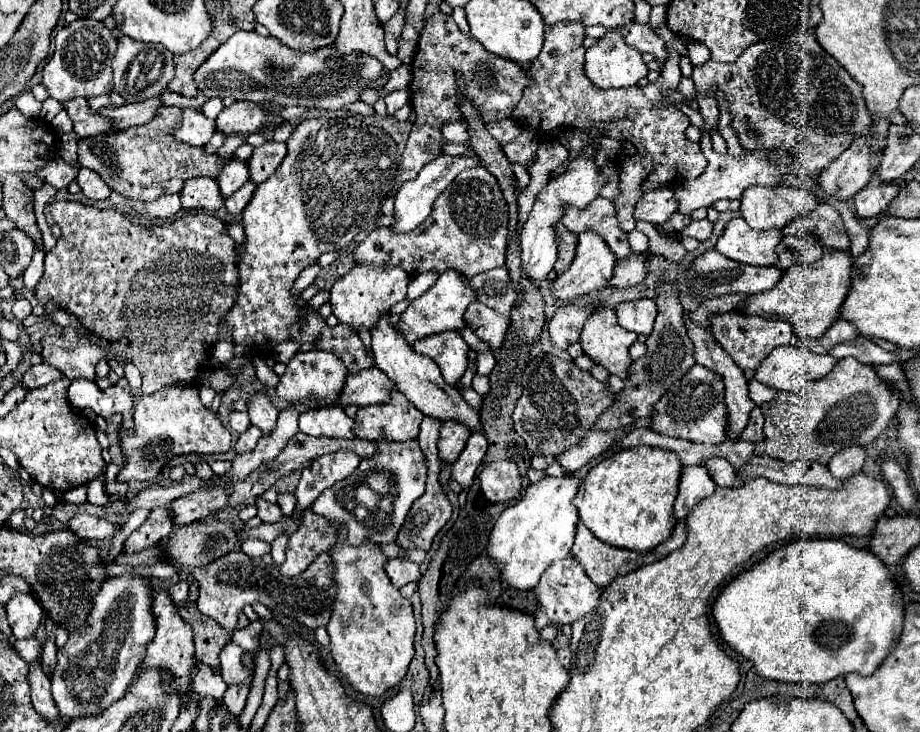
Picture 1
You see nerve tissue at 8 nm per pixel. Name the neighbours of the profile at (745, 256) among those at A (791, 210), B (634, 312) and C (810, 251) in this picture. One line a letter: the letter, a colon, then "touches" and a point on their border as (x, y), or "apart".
A: touches (759, 229)
B: apart
C: touches (777, 251)

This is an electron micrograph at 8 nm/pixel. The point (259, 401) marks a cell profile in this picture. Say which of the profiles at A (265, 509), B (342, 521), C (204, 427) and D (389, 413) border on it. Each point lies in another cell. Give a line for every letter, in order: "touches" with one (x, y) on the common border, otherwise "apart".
A: apart
B: apart
C: apart
D: apart

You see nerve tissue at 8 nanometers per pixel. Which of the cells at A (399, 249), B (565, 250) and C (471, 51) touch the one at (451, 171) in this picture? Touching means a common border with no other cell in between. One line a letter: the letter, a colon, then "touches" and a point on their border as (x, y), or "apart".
A: touches (434, 202)
B: apart
C: touches (420, 170)

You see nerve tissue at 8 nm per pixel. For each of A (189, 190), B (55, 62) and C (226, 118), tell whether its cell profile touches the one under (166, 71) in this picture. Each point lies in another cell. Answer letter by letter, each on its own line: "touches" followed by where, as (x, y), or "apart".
A: apart
B: touches (112, 65)
C: apart

